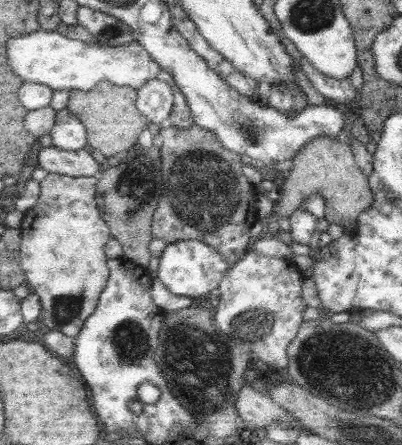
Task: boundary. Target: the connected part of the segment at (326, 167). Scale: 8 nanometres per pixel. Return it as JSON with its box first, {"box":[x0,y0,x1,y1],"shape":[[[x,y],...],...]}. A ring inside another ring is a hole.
{"box":[269,137,372,234],"shape":[[[316,137],[304,143],[293,155],[292,166],[278,185],[280,197],[274,202],[269,219],[288,217],[304,199],[316,194],[323,197],[323,217],[326,221],[340,225],[344,234],[352,234],[356,230],[358,214],[372,203],[367,178],[356,166],[346,141]]]}

